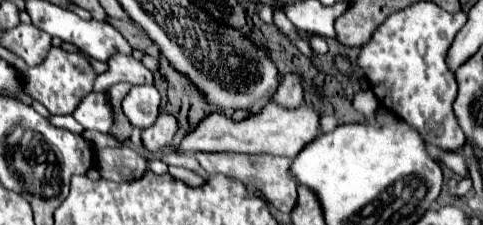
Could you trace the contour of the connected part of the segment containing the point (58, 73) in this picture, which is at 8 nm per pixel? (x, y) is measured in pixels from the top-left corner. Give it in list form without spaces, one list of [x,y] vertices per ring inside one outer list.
[[[51,49],[45,63],[41,63],[37,67],[29,67],[27,77],[23,77],[23,75],[19,77],[19,85],[21,85],[23,95],[29,95],[29,97],[37,99],[39,103],[43,103],[51,115],[69,115],[75,111],[79,101],[89,91],[93,91],[95,79],[97,79],[97,73],[91,67],[87,57],[77,55],[77,53],[67,53],[61,49]]]

